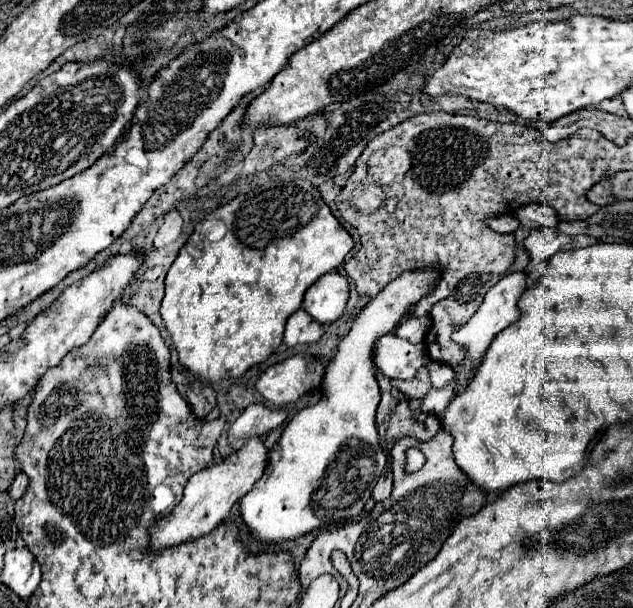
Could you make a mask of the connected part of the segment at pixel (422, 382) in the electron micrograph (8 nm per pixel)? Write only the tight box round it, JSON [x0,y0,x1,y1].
[392,366,432,400]

